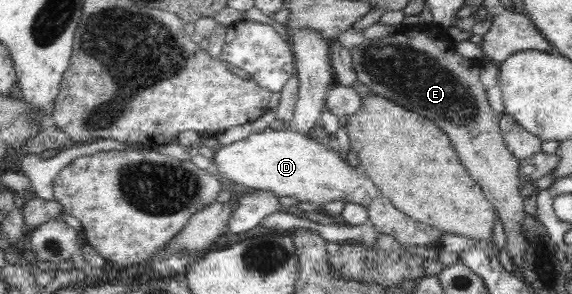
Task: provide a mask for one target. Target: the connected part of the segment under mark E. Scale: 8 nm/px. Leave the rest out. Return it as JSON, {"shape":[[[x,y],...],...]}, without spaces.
{"shape":[[[399,23],[397,33],[393,36],[365,40],[362,45],[355,47],[350,53],[358,80],[367,84],[371,88],[372,94],[389,99],[393,104],[432,120],[451,139],[459,160],[468,170],[472,179],[482,188],[487,200],[492,204],[496,217],[503,225],[507,242],[503,250],[509,252],[518,274],[520,268],[525,265],[525,250],[527,250],[527,241],[525,241],[525,217],[527,214],[523,206],[524,198],[519,193],[518,166],[520,160],[515,158],[505,146],[498,125],[498,113],[489,106],[485,87],[479,81],[479,68],[473,66],[471,59],[461,57],[455,51],[455,45],[446,36],[446,29],[435,23],[428,25]]]}

